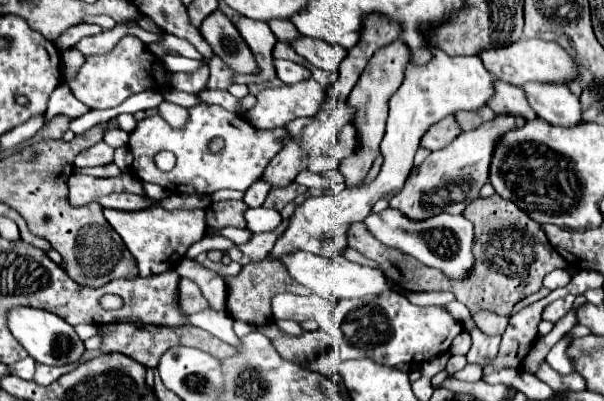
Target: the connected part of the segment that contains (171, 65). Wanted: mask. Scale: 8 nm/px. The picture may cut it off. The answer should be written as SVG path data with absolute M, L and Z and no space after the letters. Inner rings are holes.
M165 55L159 59L163 63L165 69L177 73L177 71L195 71L199 69L199 65L203 65L205 61L193 61L193 59L185 59L185 57L179 57L179 55Z

